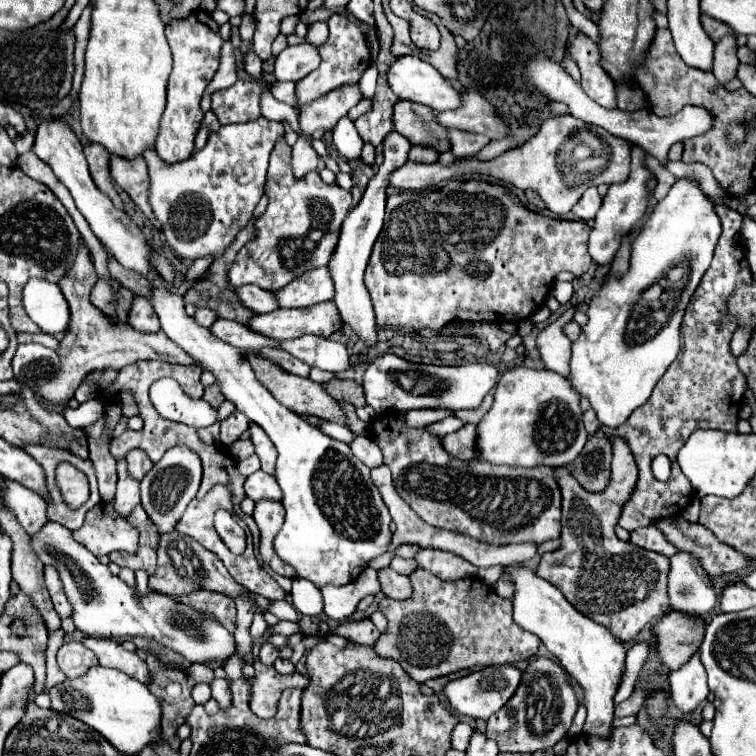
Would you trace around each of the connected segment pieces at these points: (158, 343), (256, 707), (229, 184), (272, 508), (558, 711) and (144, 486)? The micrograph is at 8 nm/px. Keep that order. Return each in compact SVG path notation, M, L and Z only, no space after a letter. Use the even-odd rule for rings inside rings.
M83 246L75 258L75 266L59 282L59 288L65 294L69 308L71 308L71 324L57 350L57 354L61 358L61 372L47 384L33 388L41 398L45 398L49 402L67 404L67 400L73 398L73 392L77 390L81 380L93 370L101 370L101 368L121 370L123 366L135 364L137 360L167 360L167 362L177 362L177 364L195 362L185 350L181 350L177 344L173 344L173 340L169 340L165 336L165 332L161 332L161 330L153 332L153 334L141 334L141 332L133 330L129 324L115 326L113 320L109 320L109 316L101 316L101 312L97 312L97 308L91 304L90 300L91 289L96 282L97 274L95 274L89 250Z
M255 662L255 684L251 688L251 708L261 718L271 718L275 714L277 700L287 688L305 688L309 678L303 674L277 674L275 668Z
M259 118L245 124L229 124L221 126L217 132L213 132L205 144L205 148L185 162L169 164L161 158L157 158L155 148L149 148L145 152L145 162L149 168L149 204L153 208L155 218L161 222L161 232L165 234L167 244L175 250L177 256L195 260L195 258L221 258L225 250L231 246L231 242L237 238L237 234L249 224L253 218L253 210L257 202L263 196L267 166L269 166L269 154L277 142L279 136L283 136L283 124L271 122L267 118Z
M259 500L259 502L255 502L253 518L255 518L255 522L257 522L259 530L261 530L259 552L261 552L263 562L269 564L277 574L293 578L295 576L293 568L289 564L281 562L281 558L273 550L273 538L281 530L281 524L283 524L283 518L285 518L283 504L275 502L275 500Z
M537 656L521 672L521 684L511 700L487 720L487 736L497 742L501 752L537 752L555 746L569 730L579 700L569 682L569 674L559 662Z
M175 446L165 452L165 456L153 464L153 468L141 480L141 504L153 524L157 526L159 534L171 532L179 518L183 516L187 504L195 498L201 482L201 460L195 452L185 446Z

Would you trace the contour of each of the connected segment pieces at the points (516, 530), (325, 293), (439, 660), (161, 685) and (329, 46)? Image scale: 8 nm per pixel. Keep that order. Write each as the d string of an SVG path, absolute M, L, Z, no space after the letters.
M389 414L389 416L381 416L373 422L373 432L375 432L375 440L383 452L383 458L385 458L385 464L391 468L393 472L393 482L395 482L395 488L399 492L399 496L413 508L413 512L417 512L417 516L421 516L421 520L425 520L427 524L431 526L437 526L437 528L443 528L443 530L451 530L451 532L459 532L459 534L465 534L465 536L471 536L475 540L481 540L481 542L489 542L489 544L511 544L511 542L545 542L545 540L553 540L553 538L559 538L561 534L561 490L559 490L559 484L555 480L555 468L549 468L549 466L539 466L539 468L509 468L509 466L493 466L493 464L485 464L485 462L467 462L467 460L459 460L451 454L447 454L439 442L437 436L425 432L423 428L407 428L401 420L399 420L399 414Z
M315 268L313 272L305 272L303 276L291 280L281 292L273 292L277 296L279 308L305 308L325 300L333 300L333 280L327 268Z
M415 570L409 576L409 580L413 584L413 596L409 600L383 598L379 602L379 610L389 618L389 626L387 626L387 632L383 632L377 638L377 642L373 644L373 650L383 658L397 660L413 680L425 682L429 678L445 676L445 674L473 668L473 666L517 662L537 652L541 640L537 640L537 636L525 632L521 626L513 622L511 600L497 596L495 590L483 586L479 578L445 582L427 570Z
M155 656L147 658L147 666L151 672L147 688L153 692L153 696L157 696L163 710L161 742L171 750L179 750L181 742L175 738L175 730L185 722L195 704L191 698L191 688L195 686L195 682L181 670L161 666L159 658Z
M333 14L327 20L327 24L329 24L329 40L323 46L319 46L319 50L321 50L319 68L313 70L303 80L299 80L297 86L295 86L295 98L297 98L295 110L297 112L301 112L301 108L309 106L313 100L329 94L335 88L341 88L341 86L347 86L347 84L357 84L361 74L365 72L365 68L369 68L369 64L371 64L367 40L365 40L363 32L351 20L343 18L341 14Z

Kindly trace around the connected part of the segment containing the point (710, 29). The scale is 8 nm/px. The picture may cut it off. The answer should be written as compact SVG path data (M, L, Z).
M701 16L701 24L703 24L703 28L705 28L705 32L711 36L711 40L721 40L723 36L727 36L727 34L733 34L733 30L727 26L727 24L723 24L723 22L719 22L719 20L713 20L713 18L709 18L709 16Z

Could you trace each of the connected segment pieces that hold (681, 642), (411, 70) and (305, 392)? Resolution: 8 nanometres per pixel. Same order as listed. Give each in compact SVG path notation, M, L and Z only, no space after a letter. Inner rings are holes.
M667 612L653 628L655 652L663 666L677 670L693 656L701 646L705 624L691 616L681 616L683 612Z
M397 56L387 72L389 88L403 100L419 102L435 112L459 108L459 94L449 82L417 56Z
M247 354L247 360L251 362L251 368L255 370L257 378L263 382L265 388L269 388L269 392L279 400L283 402L289 410L297 412L297 414L313 414L313 416L319 416L319 418L325 418L329 422L337 422L341 426L347 426L347 416L345 416L345 410L341 406L339 400L335 400L327 388L319 382L313 382L309 378L299 378L299 376L293 376L293 374L287 374L283 372L277 364L271 364L269 360L261 360L259 356L253 356L253 354Z

